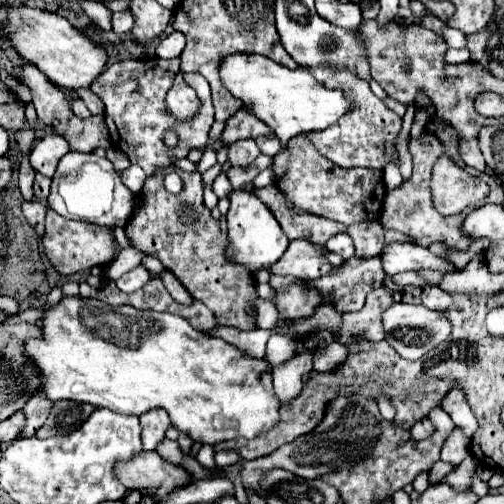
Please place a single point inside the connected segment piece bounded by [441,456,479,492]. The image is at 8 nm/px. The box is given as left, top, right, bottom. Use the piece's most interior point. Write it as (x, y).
(460, 479)

